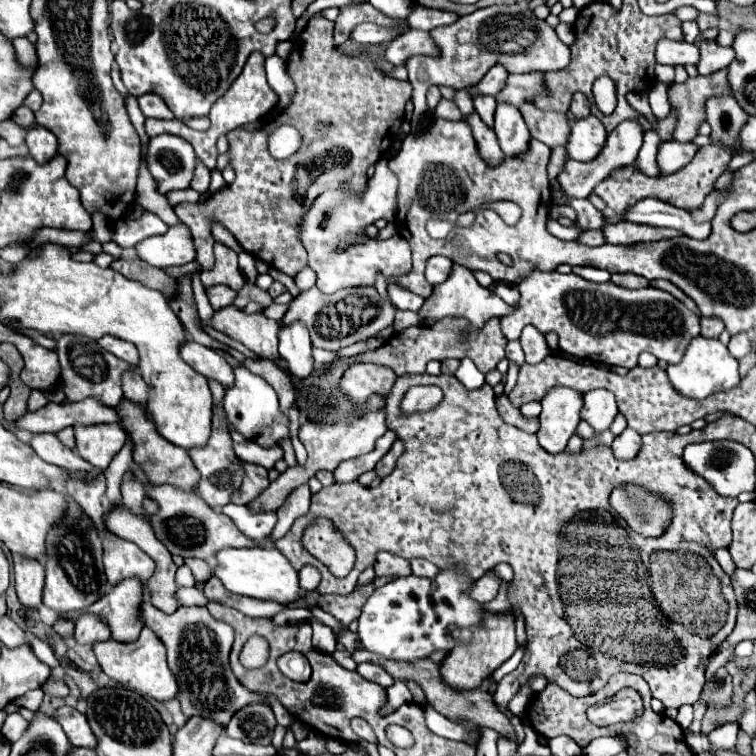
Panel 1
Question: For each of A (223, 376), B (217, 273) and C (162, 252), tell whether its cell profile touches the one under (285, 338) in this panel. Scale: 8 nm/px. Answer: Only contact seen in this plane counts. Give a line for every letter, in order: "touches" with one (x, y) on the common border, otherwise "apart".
A: apart
B: apart
C: apart

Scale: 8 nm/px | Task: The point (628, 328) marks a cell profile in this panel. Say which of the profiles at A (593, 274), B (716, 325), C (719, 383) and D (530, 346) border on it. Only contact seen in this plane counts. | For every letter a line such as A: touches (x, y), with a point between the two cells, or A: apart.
A: touches (589, 280)
B: touches (700, 325)
C: touches (684, 350)
D: touches (533, 326)

